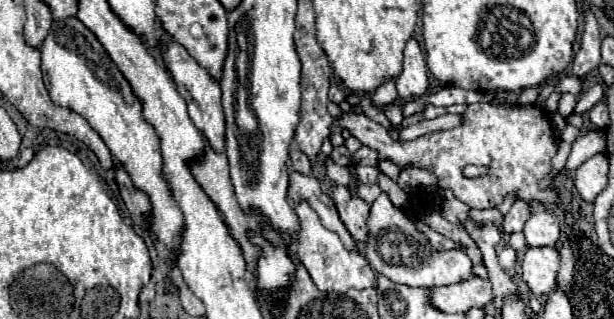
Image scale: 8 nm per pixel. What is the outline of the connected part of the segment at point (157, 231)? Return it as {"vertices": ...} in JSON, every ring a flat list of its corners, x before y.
{"vertices":[[77,17,53,21,51,31,41,45,41,71,51,101,55,105,75,109,75,113,85,117,89,125,103,137,111,155,131,175,137,189,145,191,151,197,151,233,155,239,167,245,171,251,169,263,175,263,175,233,183,229,183,213,179,213,179,207,175,201,171,201,167,181,163,181,159,139,155,137,151,125,143,121,141,101,131,91,123,73,105,53,97,37,81,21,77,21]]}

